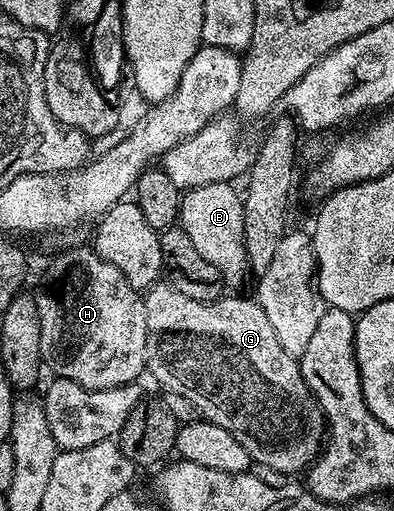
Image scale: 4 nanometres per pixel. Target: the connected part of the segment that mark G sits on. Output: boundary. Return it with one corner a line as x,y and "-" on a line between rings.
157,284
151,287
143,295
144,310
148,313
146,316
148,335
146,336
146,356
144,357
147,373
149,375
152,373
152,378
161,386
161,391
186,396
186,400
190,400
190,404
194,404
196,411
203,415
207,421
226,428
226,432
230,432
230,436
234,436
234,440
238,440
238,444
242,444
242,448
246,448
246,452
251,456
257,467
265,466
277,475
296,476
292,474
298,473
299,470
300,473
307,471
308,467
316,461
322,449
322,443
326,438
324,412
302,376
299,361
292,358
290,352
286,352
286,348
282,348
282,344
278,344
278,335
274,333
274,328
270,324
266,312
261,308
259,301
253,300
251,297
249,297
250,299
228,297
221,296
214,302
199,302
198,300
190,300
190,296
182,296
182,292
178,292
174,287
167,284

